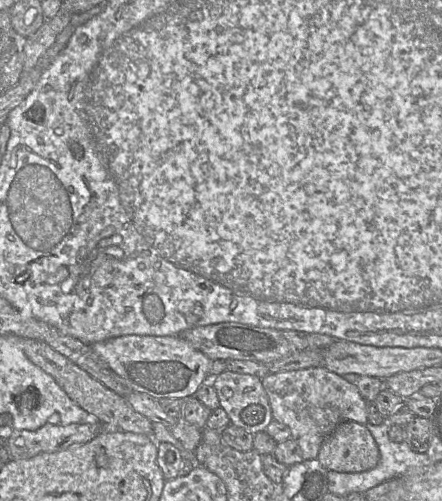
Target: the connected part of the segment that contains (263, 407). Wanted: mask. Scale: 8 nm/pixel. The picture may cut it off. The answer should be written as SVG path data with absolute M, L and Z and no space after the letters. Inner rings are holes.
M225 371L210 381L230 424L256 434L265 431L273 421L269 400L260 378Z

